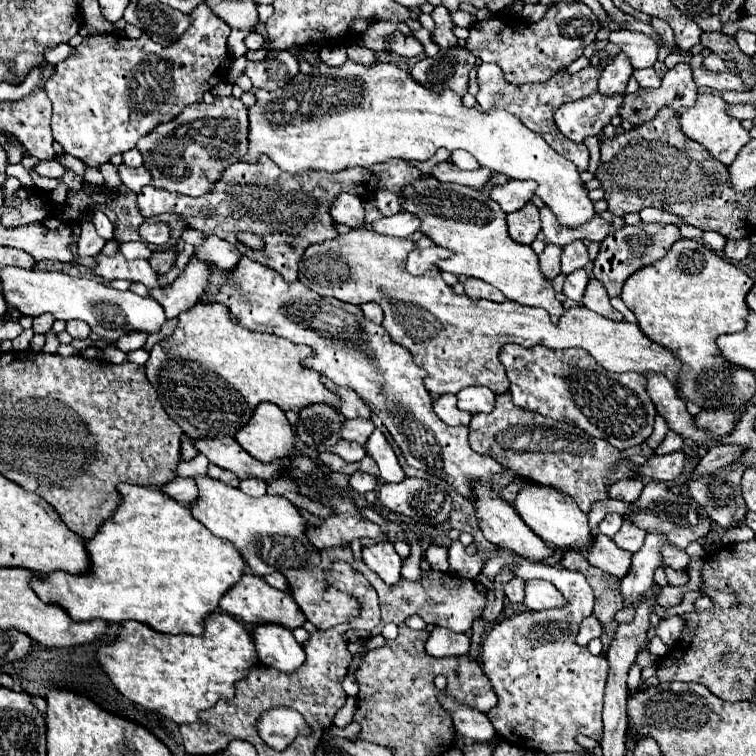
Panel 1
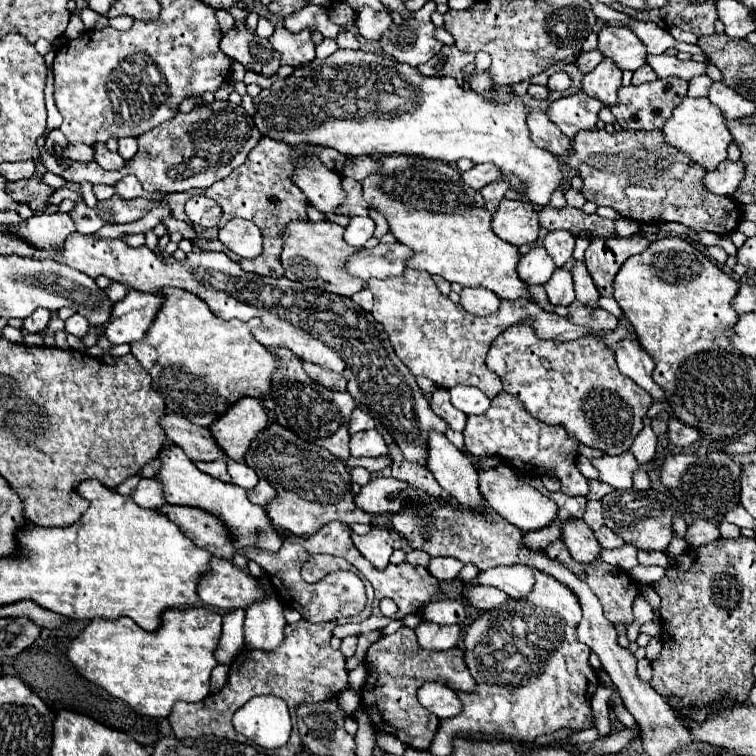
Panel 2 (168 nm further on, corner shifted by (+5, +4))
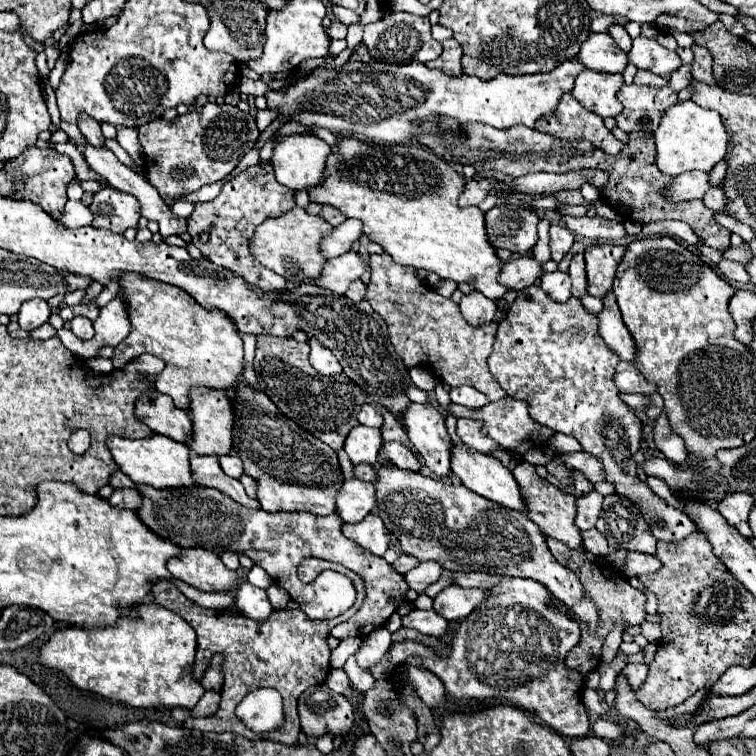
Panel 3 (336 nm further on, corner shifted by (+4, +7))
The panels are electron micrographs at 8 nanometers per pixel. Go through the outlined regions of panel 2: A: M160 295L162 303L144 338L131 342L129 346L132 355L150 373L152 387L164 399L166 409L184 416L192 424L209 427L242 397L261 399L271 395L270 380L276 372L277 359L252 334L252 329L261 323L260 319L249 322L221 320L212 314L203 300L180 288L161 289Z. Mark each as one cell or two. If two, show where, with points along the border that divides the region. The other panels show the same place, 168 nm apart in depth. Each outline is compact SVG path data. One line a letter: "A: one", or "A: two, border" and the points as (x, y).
A: one

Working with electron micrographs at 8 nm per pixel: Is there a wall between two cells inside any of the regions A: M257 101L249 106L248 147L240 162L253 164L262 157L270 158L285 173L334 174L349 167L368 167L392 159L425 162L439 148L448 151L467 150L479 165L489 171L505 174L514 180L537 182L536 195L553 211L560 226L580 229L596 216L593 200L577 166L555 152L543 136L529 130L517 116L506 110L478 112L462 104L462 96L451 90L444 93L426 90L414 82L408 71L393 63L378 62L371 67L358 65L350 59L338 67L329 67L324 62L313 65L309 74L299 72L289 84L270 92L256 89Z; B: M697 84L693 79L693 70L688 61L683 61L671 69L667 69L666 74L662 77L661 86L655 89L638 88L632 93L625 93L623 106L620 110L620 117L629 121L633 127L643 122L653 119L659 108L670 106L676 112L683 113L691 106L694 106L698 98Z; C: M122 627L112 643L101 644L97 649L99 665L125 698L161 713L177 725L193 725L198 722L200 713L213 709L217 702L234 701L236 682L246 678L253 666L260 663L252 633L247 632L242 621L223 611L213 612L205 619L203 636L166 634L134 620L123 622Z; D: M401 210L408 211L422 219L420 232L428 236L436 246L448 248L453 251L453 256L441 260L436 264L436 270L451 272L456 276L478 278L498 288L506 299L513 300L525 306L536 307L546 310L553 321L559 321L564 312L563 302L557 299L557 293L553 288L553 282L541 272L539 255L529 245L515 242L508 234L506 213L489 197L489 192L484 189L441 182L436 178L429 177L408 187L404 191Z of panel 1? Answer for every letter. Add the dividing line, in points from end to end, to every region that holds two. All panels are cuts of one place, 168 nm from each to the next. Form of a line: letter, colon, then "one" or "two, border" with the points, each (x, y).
A: one
B: one
C: one
D: one

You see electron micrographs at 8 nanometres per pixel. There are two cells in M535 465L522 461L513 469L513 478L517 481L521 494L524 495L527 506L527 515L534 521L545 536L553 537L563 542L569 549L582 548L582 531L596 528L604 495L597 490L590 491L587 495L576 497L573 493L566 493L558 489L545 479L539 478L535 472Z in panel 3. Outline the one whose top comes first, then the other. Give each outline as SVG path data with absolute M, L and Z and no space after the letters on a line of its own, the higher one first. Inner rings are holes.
M524 460L512 471L513 478L517 481L521 494L524 495L526 501L528 508L526 514L541 528L545 536L563 542L569 549L581 549L582 530L577 527L575 522L578 497L573 493L566 493L558 489L545 479L539 478L535 471L535 465L531 465Z
M597 490L578 497L575 522L579 529L585 531L596 528L596 523L603 506L603 499L604 495L600 495Z

